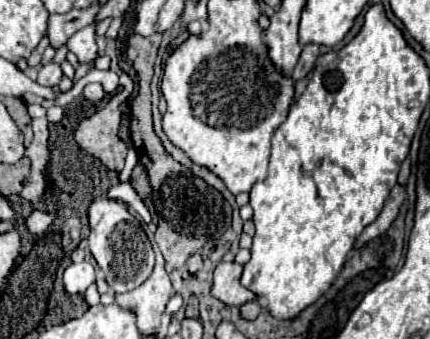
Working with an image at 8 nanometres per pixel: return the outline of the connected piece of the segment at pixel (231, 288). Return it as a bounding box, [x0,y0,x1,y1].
[213,262,259,306]

